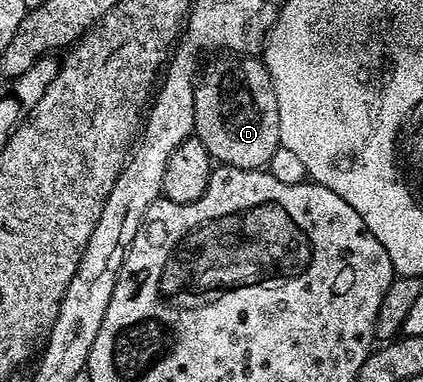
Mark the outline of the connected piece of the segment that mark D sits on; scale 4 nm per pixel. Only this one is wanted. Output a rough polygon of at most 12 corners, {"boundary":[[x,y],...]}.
{"boundary":[[220,54],[195,83],[213,161],[267,169],[280,147],[272,79]]}

